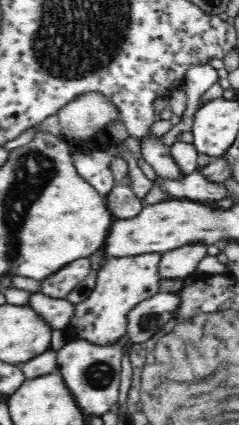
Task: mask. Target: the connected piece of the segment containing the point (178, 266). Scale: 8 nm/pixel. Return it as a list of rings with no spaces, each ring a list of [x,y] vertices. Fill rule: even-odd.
[[[193,243],[161,255],[161,278],[197,275],[199,263],[209,255],[209,246],[207,243]]]

